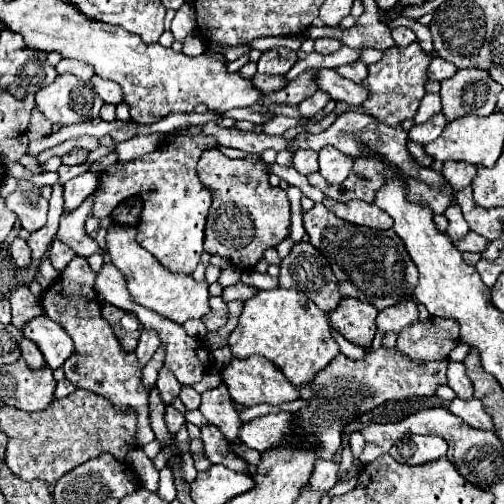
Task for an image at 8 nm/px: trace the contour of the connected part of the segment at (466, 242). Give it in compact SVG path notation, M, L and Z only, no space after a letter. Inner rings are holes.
M473 231L463 239L463 241L457 241L455 243L457 245L457 249L459 251L469 251L469 253L483 253L485 249L487 249L487 245L489 245L489 241L487 239L483 239L481 235L475 235Z

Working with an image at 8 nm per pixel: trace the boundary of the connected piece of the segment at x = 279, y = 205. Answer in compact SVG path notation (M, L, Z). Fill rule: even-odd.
M207 149L197 163L197 175L213 197L205 231L205 251L209 255L225 257L239 271L249 271L269 247L277 247L289 235L291 209L287 193L269 185L263 163L229 159L217 149Z

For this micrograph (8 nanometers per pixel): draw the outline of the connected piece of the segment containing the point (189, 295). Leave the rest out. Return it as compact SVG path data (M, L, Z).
M111 215L105 217L101 221L101 225L107 229L107 253L111 257L111 263L123 273L127 291L135 303L139 303L141 307L147 307L149 311L155 311L157 315L167 317L179 325L183 325L187 319L199 319L207 311L211 311L209 293L207 293L209 285L205 281L203 283L193 281L191 275L175 275L175 273L167 271L165 267L161 267L161 263L137 243L137 239L135 239L137 227L115 223L111 219Z

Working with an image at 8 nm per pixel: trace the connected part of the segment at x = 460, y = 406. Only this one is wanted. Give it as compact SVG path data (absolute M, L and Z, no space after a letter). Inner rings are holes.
M455 397L449 405L449 411L457 417L461 417L467 425L471 427L477 427L477 429L487 429L487 431L493 431L493 421L491 417L485 413L483 409L483 403L475 397L471 399L459 399Z

